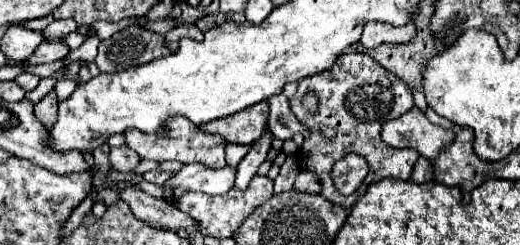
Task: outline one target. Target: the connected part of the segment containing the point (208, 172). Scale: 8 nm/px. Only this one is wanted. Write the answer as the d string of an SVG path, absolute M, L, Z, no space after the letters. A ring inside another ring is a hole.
M203 163L183 165L181 171L175 173L173 179L165 183L165 199L175 203L183 191L203 191L207 195L223 195L235 183L235 167L225 165L223 169L211 169Z

